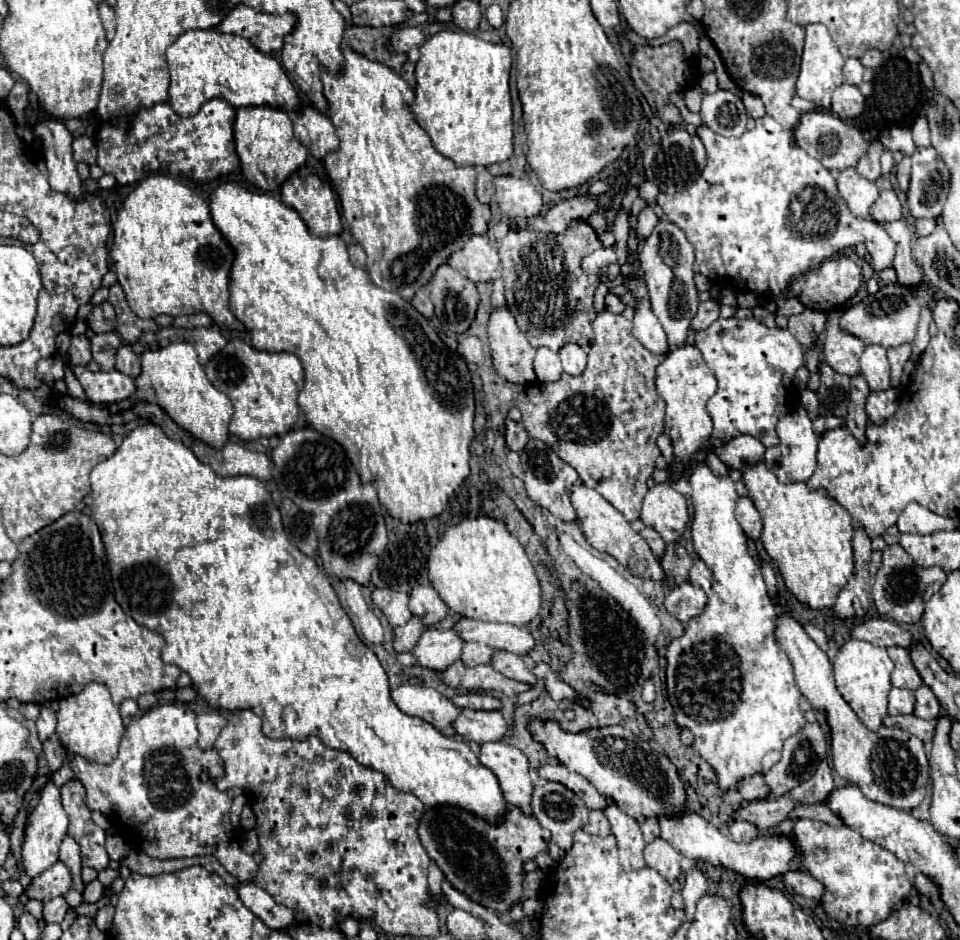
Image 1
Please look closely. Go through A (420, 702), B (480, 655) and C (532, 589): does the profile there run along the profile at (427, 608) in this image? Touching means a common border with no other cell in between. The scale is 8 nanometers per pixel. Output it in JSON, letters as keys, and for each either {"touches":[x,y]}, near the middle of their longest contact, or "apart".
{"A":"apart","B":"apart","C":{"touches":[440,597]}}

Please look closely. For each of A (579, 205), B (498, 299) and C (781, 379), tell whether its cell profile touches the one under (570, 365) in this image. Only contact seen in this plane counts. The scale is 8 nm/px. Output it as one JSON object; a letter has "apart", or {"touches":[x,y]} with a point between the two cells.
{"A":"apart","B":"apart","C":"apart"}

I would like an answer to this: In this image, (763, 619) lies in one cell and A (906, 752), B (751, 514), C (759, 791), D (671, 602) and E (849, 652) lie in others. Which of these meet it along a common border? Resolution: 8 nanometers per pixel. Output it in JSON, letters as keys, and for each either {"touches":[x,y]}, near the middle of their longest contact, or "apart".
{"A":{"touches":[786,656]},"B":{"touches":[738,520]},"C":{"touches":[745,777]},"D":{"touches":[701,613]},"E":"apart"}

